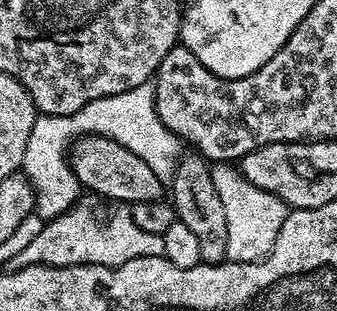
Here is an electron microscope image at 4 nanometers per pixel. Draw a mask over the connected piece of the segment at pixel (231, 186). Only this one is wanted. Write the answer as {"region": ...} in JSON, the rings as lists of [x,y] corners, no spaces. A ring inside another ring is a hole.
{"region":[[[228,163],[212,165],[214,187],[218,187],[218,199],[222,199],[222,207],[226,207],[226,251],[230,261],[260,261],[267,257],[278,239],[278,231],[282,231],[282,223],[286,223],[290,207],[278,195],[270,191],[262,191],[262,187],[254,187],[240,173],[239,168]]]}

